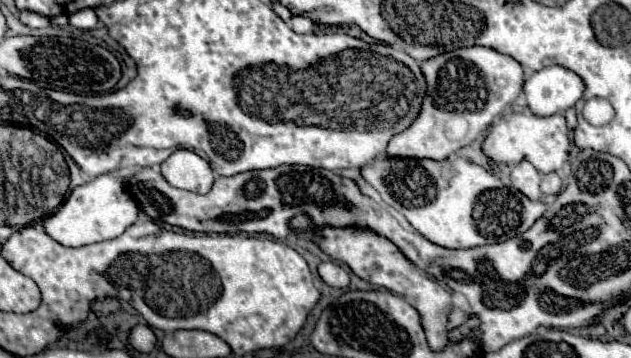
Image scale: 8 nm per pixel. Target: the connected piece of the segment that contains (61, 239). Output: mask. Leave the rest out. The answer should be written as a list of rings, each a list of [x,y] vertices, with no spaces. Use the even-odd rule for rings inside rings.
[[[103,174],[77,186],[65,204],[45,220],[45,232],[63,246],[87,246],[121,236],[137,220],[137,214],[137,204],[123,190],[123,178]]]

